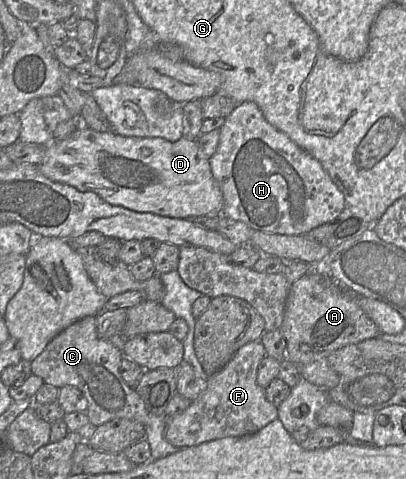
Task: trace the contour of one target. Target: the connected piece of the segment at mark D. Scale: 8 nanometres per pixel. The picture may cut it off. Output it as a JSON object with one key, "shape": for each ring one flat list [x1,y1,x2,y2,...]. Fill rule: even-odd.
{"shape":[[82,125,68,138,46,145,39,170,52,181,94,192,111,205,135,212,187,219,221,215,223,209,223,195,212,175,210,160,200,151,197,140,185,137,175,142,159,137,126,137]]}

